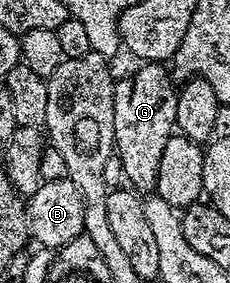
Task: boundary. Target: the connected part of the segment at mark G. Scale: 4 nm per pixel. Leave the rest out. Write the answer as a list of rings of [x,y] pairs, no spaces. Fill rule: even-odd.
[[[143,63],[138,66],[132,77],[116,80],[113,95],[114,130],[116,132],[115,153],[118,154],[123,168],[123,177],[136,190],[154,190],[155,181],[161,167],[161,155],[165,143],[176,132],[177,115],[176,82],[163,63]],[[168,73],[168,74],[167,74]],[[172,81],[172,82],[171,82]]]

